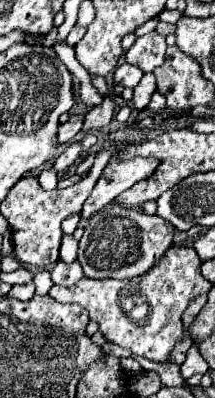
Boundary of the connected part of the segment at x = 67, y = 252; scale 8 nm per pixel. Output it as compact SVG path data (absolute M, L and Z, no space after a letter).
M64 235L60 245L60 259L72 263L76 259L76 251L78 251L78 241L74 239L74 235Z

